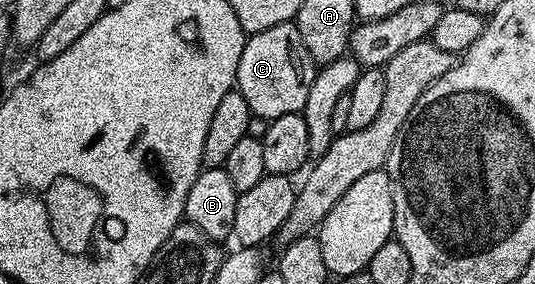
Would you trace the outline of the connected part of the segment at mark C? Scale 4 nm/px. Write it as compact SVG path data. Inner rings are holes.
M291 21L272 25L272 29L264 29L247 38L244 53L240 53L236 89L244 101L248 101L251 115L271 120L288 113L300 113L304 109L315 74L316 65L300 38L298 24Z

